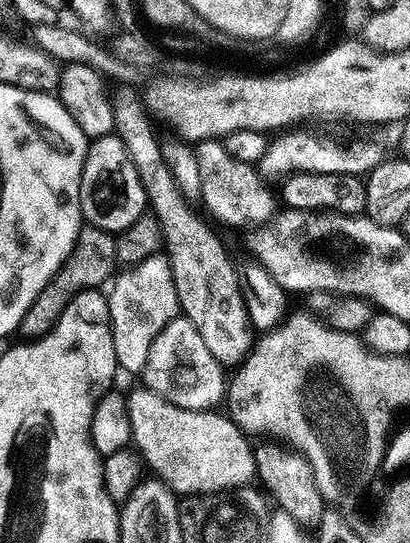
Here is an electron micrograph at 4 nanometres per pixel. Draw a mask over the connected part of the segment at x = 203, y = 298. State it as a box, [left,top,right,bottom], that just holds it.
[113,88,253,367]

